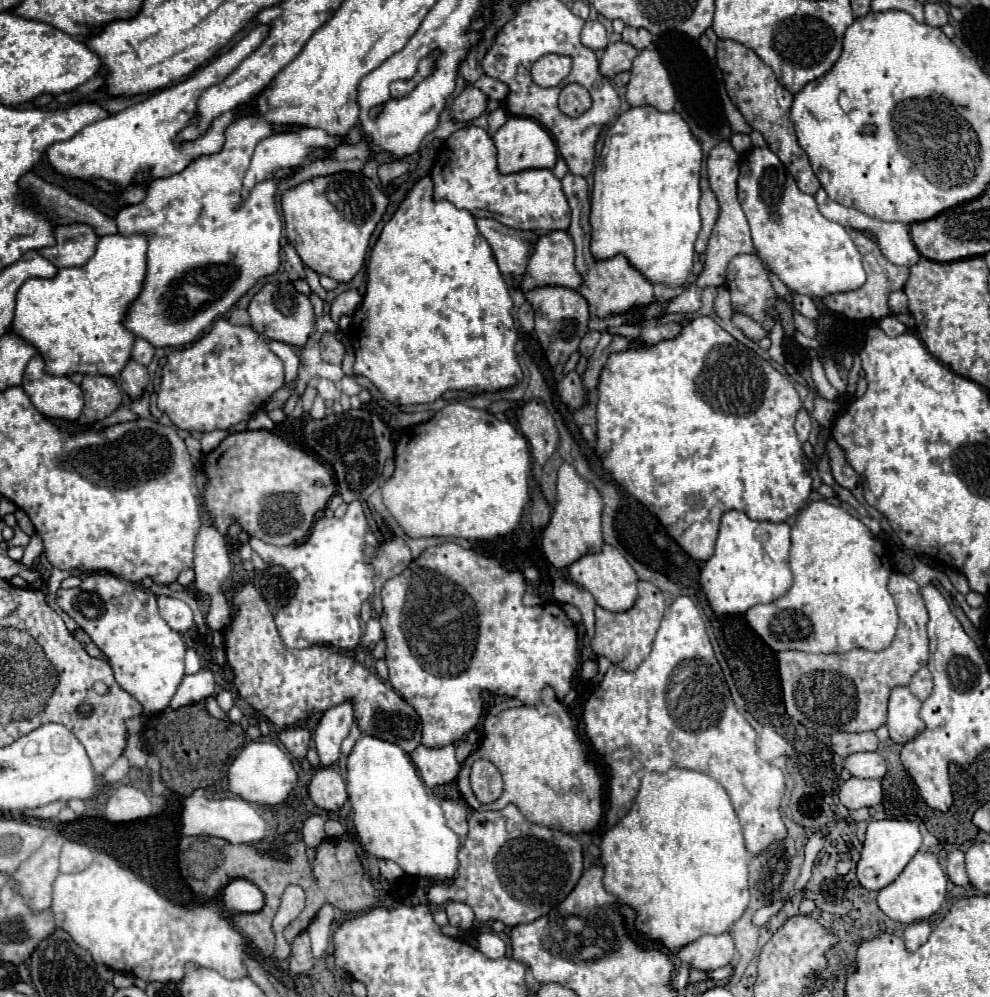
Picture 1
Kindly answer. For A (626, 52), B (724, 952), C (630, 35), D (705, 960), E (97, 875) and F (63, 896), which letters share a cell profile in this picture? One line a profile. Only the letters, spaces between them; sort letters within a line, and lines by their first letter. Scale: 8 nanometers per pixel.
A
B D
C
E F

